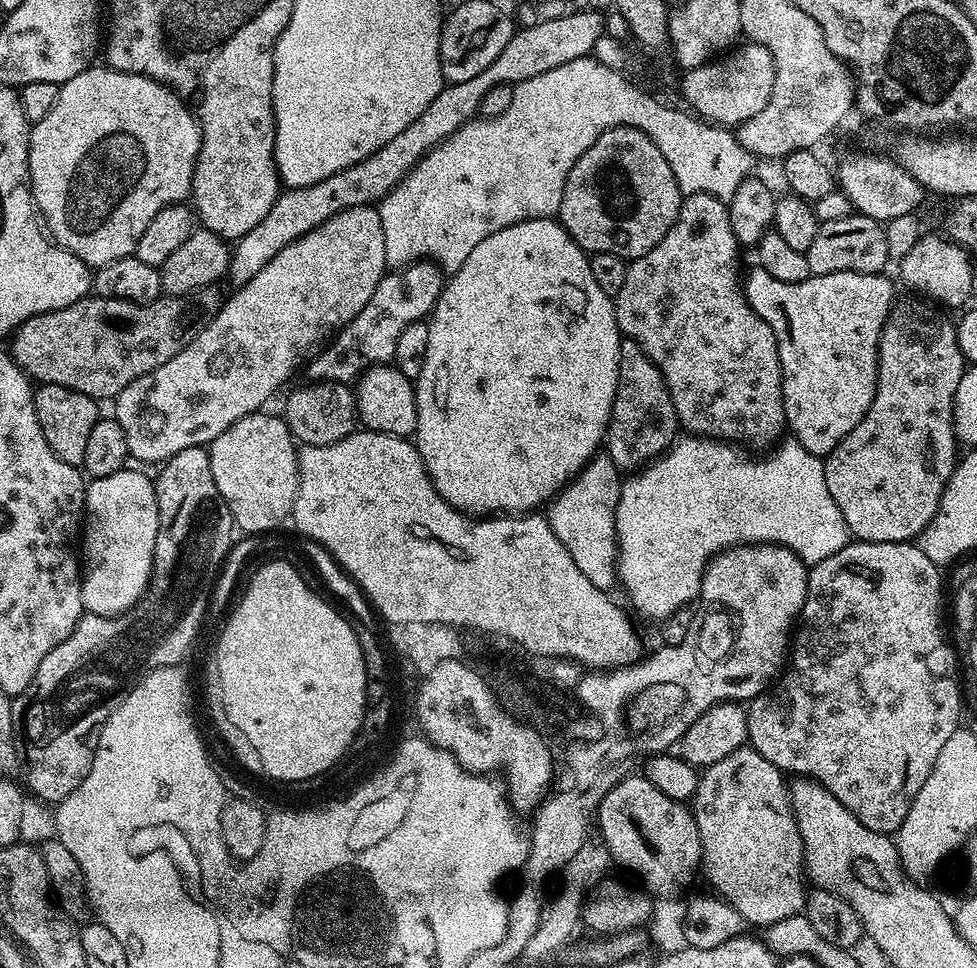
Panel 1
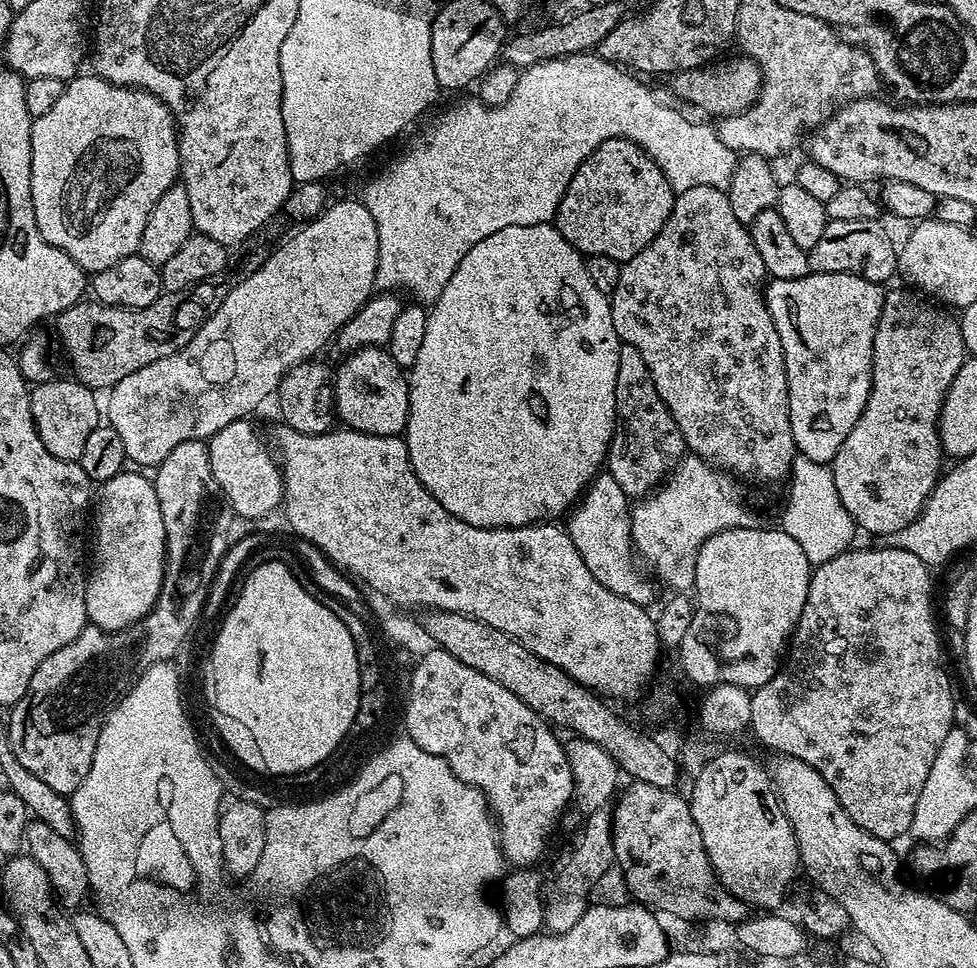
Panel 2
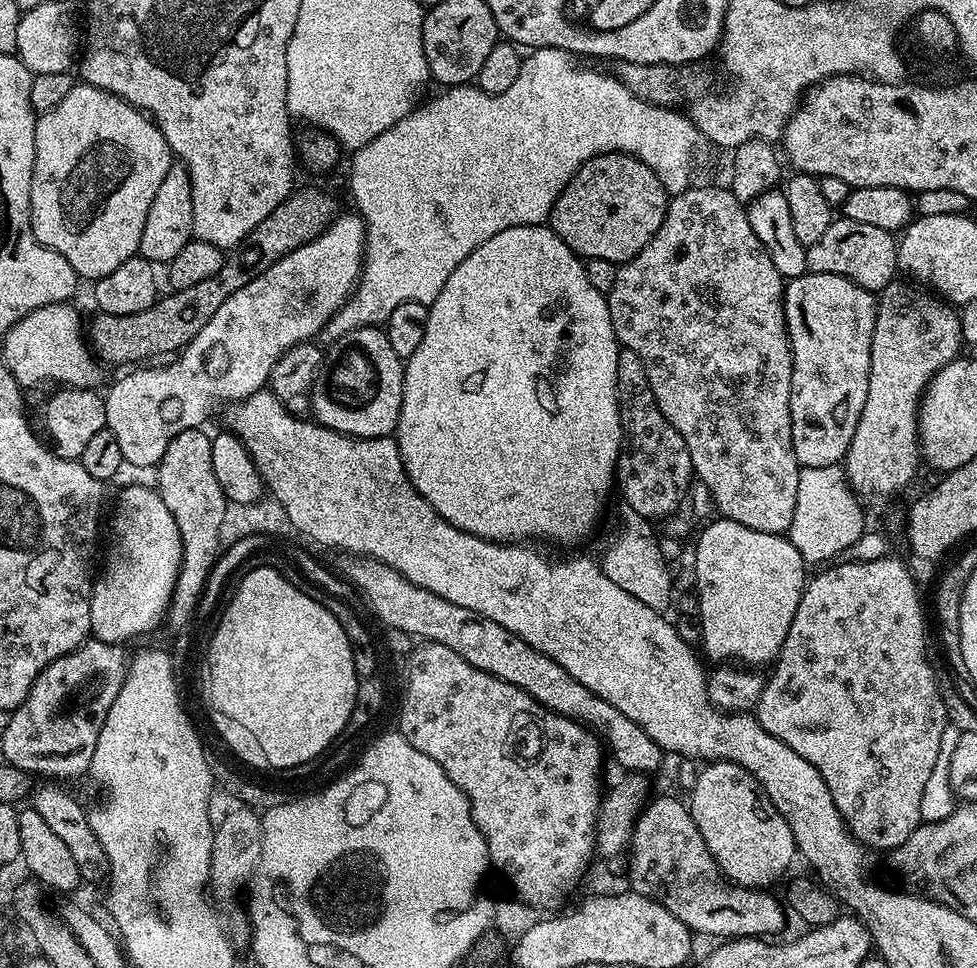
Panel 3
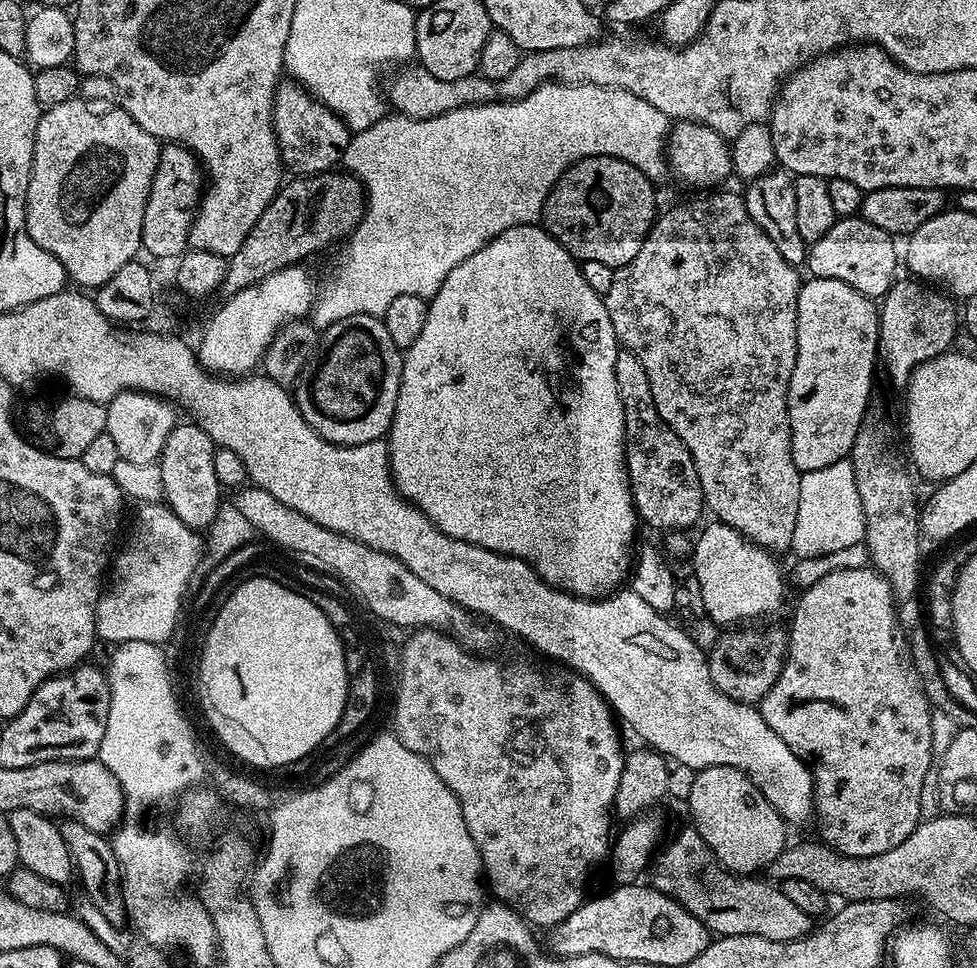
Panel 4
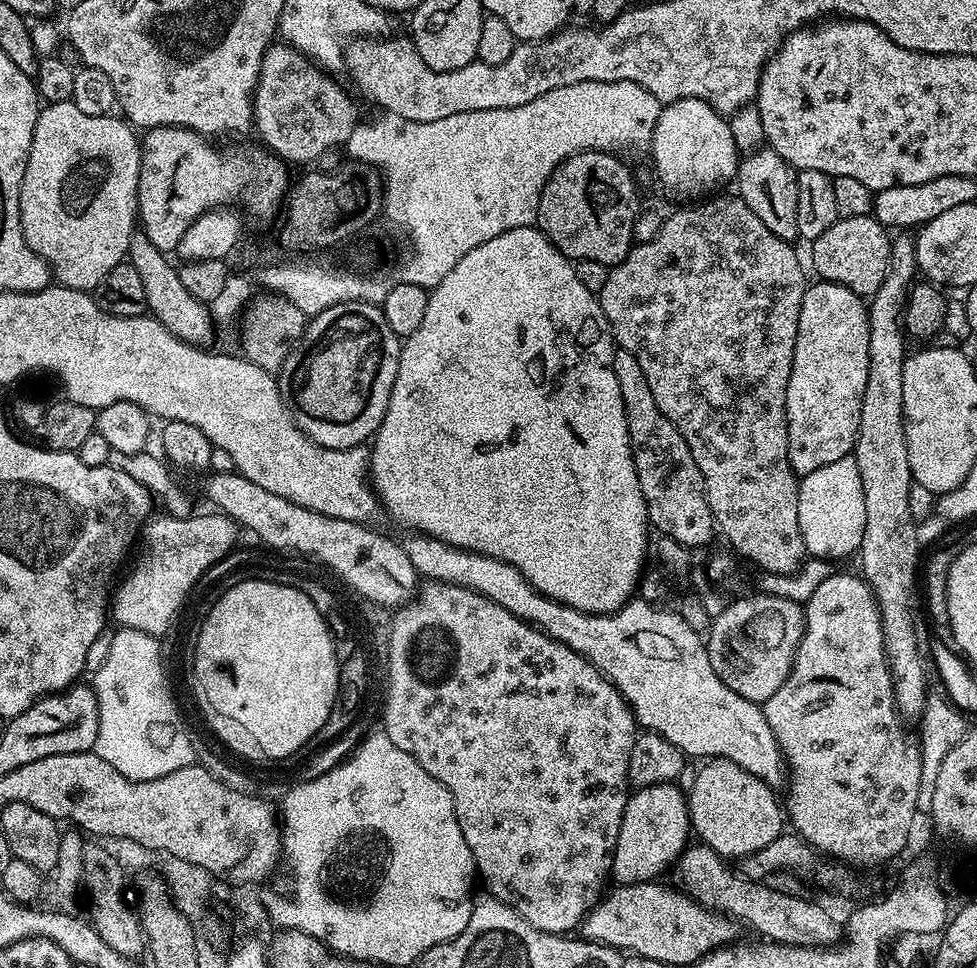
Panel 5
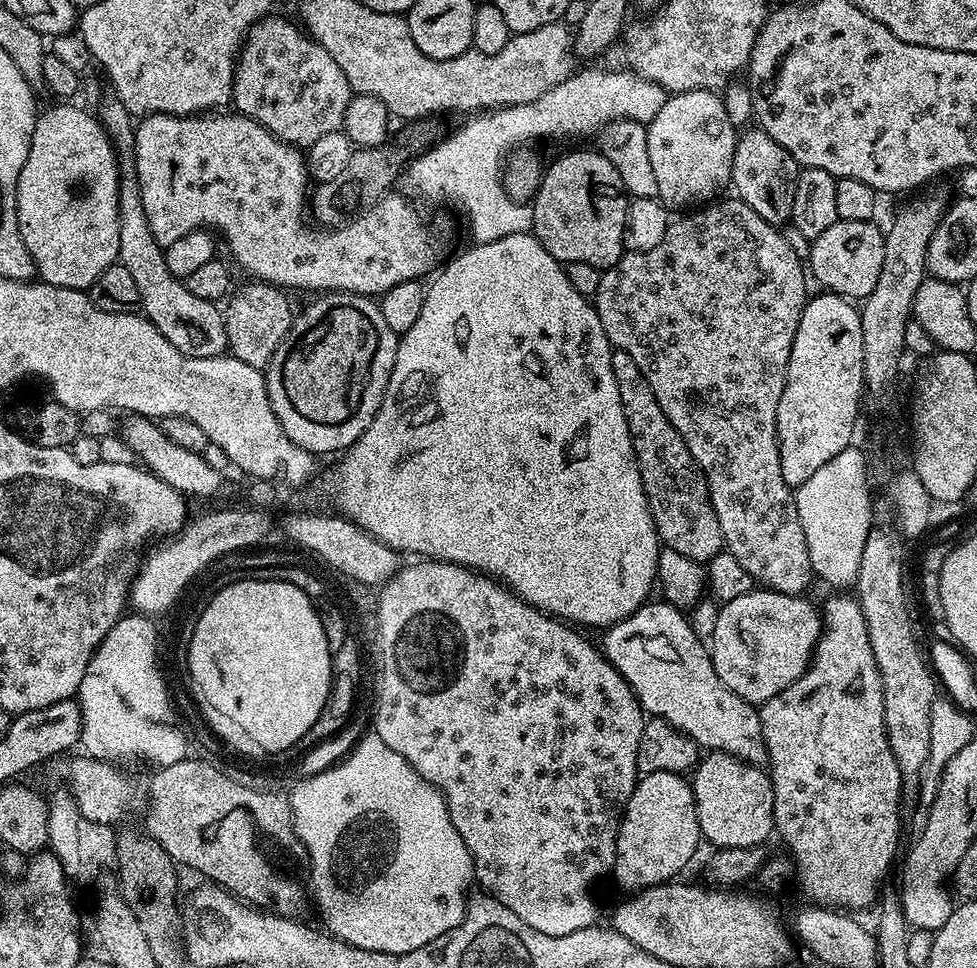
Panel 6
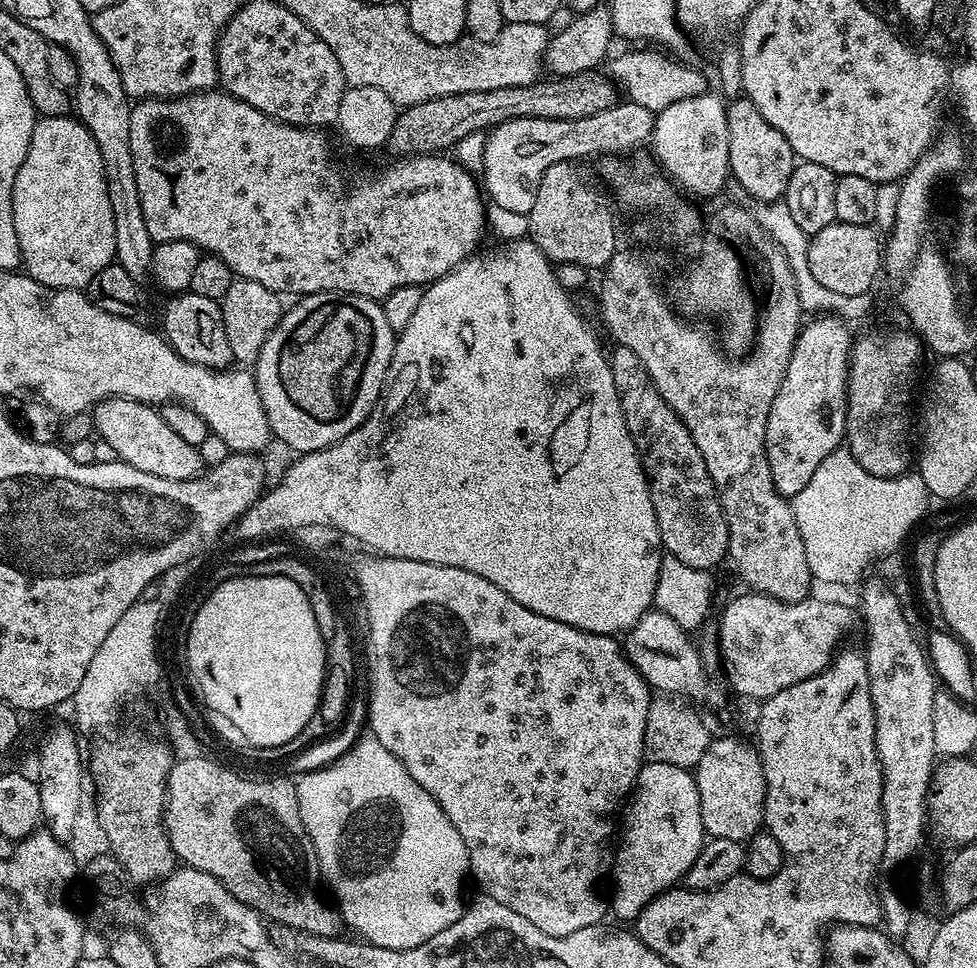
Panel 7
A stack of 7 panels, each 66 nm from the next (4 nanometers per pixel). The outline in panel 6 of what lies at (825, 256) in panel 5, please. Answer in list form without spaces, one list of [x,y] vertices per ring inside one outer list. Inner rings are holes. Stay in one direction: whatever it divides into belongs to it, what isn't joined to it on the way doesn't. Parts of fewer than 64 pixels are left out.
[[[839,219],[834,226],[830,226],[830,230],[822,230],[822,234],[811,241],[806,264],[821,289],[845,298],[863,298],[870,294],[870,290],[874,290],[878,273],[882,271],[882,257],[885,255],[884,232],[876,222]]]

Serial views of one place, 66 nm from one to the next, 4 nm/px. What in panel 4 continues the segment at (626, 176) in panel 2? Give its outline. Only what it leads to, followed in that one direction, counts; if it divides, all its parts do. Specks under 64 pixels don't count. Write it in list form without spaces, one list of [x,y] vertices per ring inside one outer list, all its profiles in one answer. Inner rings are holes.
[[[591,156],[571,164],[562,178],[550,190],[544,203],[542,227],[557,240],[578,262],[603,262],[613,270],[626,266],[648,236],[658,215],[656,208],[657,185],[638,166],[613,156]]]

